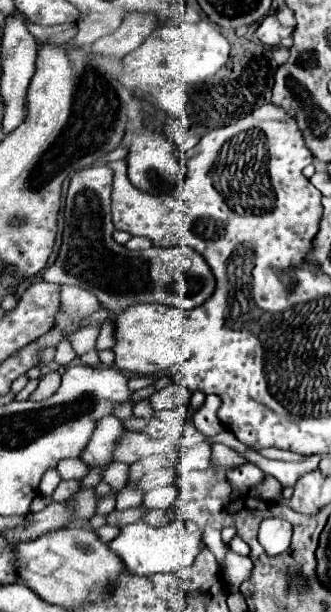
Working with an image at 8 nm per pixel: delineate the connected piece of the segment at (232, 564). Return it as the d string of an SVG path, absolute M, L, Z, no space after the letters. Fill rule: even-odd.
M226 545L226 561L224 561L224 565L226 565L224 575L226 575L226 581L228 581L232 591L238 591L240 585L244 581L248 581L248 575L252 575L252 559L234 553L230 549L230 545Z

